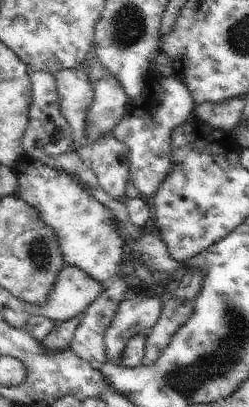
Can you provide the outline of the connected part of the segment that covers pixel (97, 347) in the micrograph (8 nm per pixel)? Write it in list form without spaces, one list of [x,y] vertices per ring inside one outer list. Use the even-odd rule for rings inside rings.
[[[125,263],[120,273],[108,284],[107,289],[85,309],[83,319],[76,327],[69,347],[81,359],[95,364],[109,361],[104,342],[105,330],[108,329],[117,308],[124,300],[127,284],[122,276],[127,272],[129,267]]]

